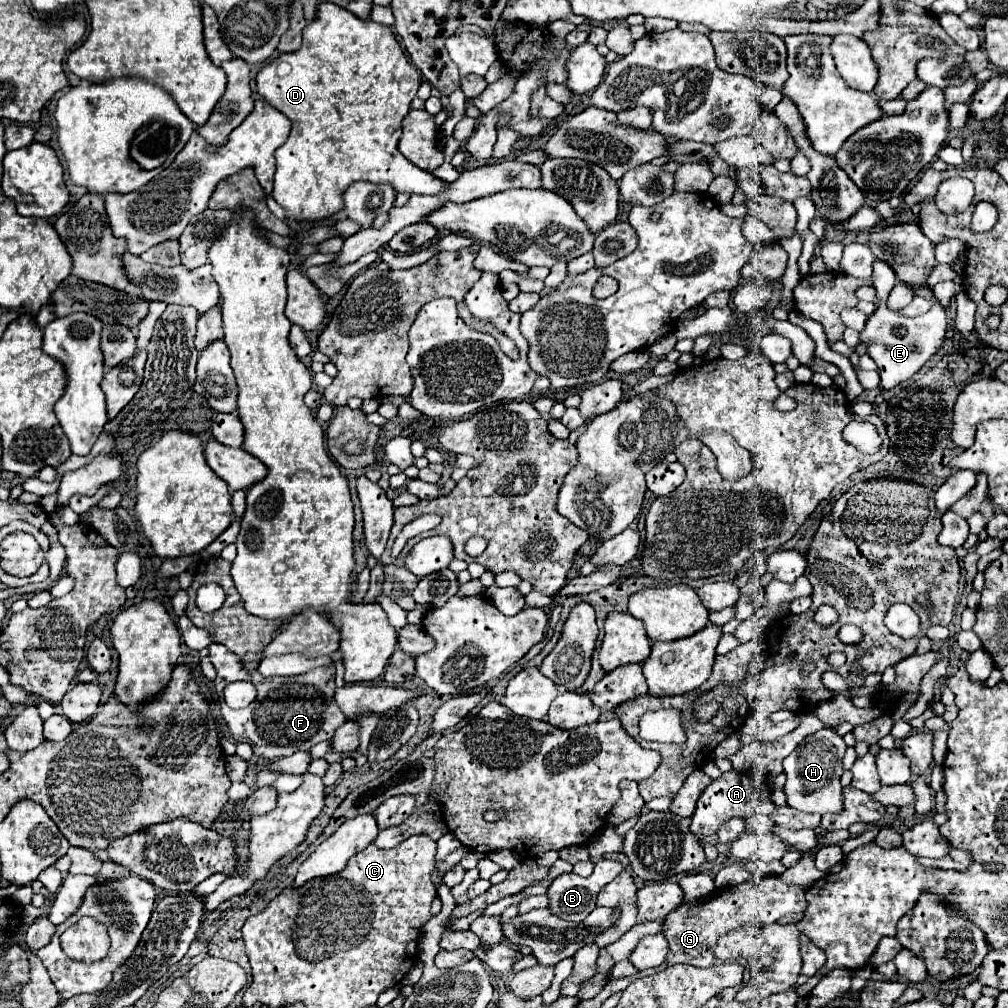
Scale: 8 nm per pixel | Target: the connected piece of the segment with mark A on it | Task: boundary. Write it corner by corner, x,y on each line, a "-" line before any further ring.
730,770
730,772
722,774
718,780
714,780
710,784
710,788
706,788
702,792
702,796
698,800
698,806
696,806
696,812
692,814
690,830
698,838
712,836
712,834
718,832
718,828
726,820
730,820
734,816
740,816
746,822
746,830
752,830
756,834
768,834
768,832
772,834
774,823
770,818
770,814
774,810
775,805
770,800
770,795
764,776
754,776
750,772

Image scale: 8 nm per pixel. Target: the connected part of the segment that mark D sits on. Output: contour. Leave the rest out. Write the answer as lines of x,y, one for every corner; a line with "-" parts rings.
328,2
318,6
316,20
304,28
302,48
298,52
282,53
256,76
258,94
292,122
288,140
276,150
276,180
272,192
288,218
316,222
338,214
344,208
342,194
358,180
392,184
396,192
408,194
438,194
444,190
446,184
442,180
432,178
426,170
418,170
398,152
400,122
408,114
420,82
418,70
408,62
388,26
360,20

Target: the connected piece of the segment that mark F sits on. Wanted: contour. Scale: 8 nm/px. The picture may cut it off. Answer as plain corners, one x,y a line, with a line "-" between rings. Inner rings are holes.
212,644
210,646
210,662
218,672
218,694
222,694
224,686
236,680
248,680
256,686
256,700
244,710
234,710
220,700
222,716
234,736
236,742
246,742
252,746
254,754
264,760
280,760
298,750
310,750
322,740
330,740
334,736
334,728
342,726
346,718
334,700
334,668
316,668
314,672
306,672
302,676
276,676
264,678
258,670
248,672
238,656
234,656
226,646

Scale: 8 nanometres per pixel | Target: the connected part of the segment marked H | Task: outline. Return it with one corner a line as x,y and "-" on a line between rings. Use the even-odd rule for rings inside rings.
824,728
810,736
806,736
798,748
782,762
784,774
786,774
786,802
800,810
800,812
840,812
842,810
842,786
840,776
844,772
842,768
842,756
846,752
846,742
842,736
836,734
836,730

